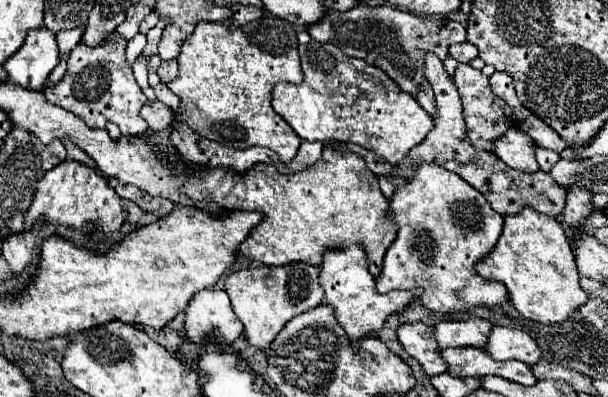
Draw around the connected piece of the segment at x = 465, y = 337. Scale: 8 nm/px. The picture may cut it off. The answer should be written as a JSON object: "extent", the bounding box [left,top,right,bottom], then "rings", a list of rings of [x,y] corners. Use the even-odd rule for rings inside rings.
{"extent":[433,319,493,349],"rings":[[[485,319],[441,321],[433,327],[433,337],[441,349],[445,347],[485,347],[491,327],[493,325]]]}

